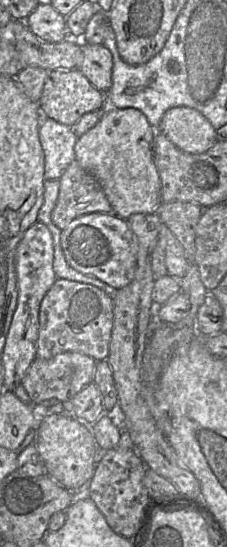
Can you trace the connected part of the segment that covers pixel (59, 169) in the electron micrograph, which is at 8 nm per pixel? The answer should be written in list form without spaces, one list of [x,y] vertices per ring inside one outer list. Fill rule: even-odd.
[[[43,117],[39,127],[39,139],[45,157],[45,180],[60,179],[75,160],[74,146],[77,138],[70,126]]]

